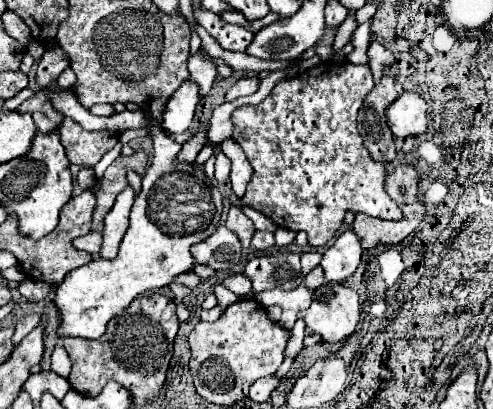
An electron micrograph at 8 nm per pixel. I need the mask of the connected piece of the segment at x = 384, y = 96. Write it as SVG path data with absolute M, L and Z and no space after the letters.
M386 68L382 82L376 84L374 90L364 98L364 104L358 112L358 132L364 138L364 146L372 158L382 164L388 164L396 158L394 136L384 124L384 108L396 98L396 94L398 88L392 80L392 70Z

